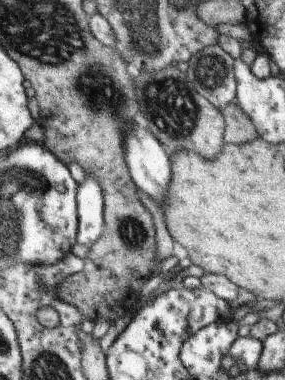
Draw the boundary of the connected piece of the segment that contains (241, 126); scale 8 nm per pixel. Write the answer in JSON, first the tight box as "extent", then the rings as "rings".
{"extent":[222,99,259,145],"rings":[[[237,99],[232,104],[225,106],[222,111],[227,122],[226,143],[244,145],[259,136],[256,122],[252,122],[252,116],[244,110],[244,106],[238,104]]]}

